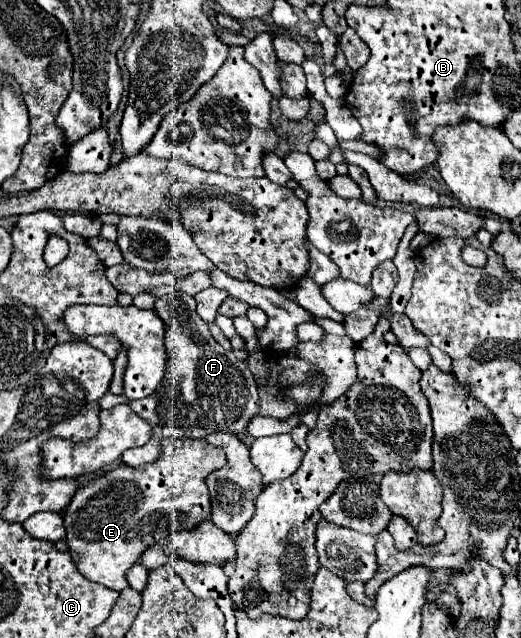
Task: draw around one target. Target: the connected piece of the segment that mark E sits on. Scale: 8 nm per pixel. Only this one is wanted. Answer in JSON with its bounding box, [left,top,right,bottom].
[64,438,226,592]

